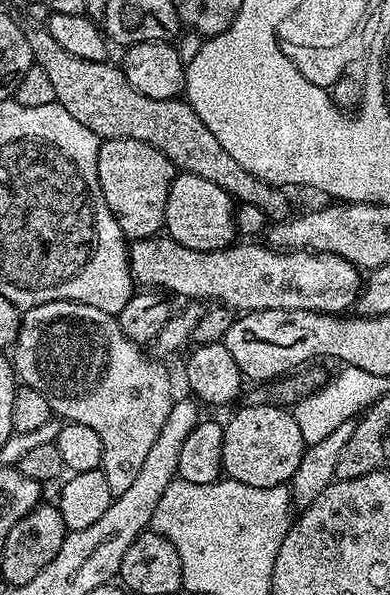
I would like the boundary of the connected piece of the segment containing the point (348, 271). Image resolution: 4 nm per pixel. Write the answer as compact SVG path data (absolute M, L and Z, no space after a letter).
M169 236L136 238L129 246L132 279L140 287L172 290L183 300L226 306L232 312L252 310L316 310L322 314L342 315L356 305L361 293L361 270L339 255L315 253L312 250L272 248L259 240L239 240L221 250L190 250Z

